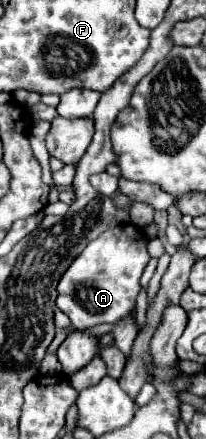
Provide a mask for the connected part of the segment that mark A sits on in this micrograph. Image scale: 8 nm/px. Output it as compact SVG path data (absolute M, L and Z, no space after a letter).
M133 223L107 229L95 241L91 241L63 273L57 285L57 307L71 319L71 325L77 329L99 323L117 323L135 307L137 283L149 259L147 237L143 231L137 231Z

